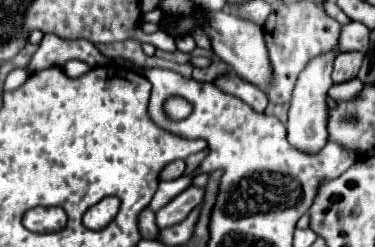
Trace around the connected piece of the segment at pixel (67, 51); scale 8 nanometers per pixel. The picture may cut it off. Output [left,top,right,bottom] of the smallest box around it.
[28,35,111,73]

